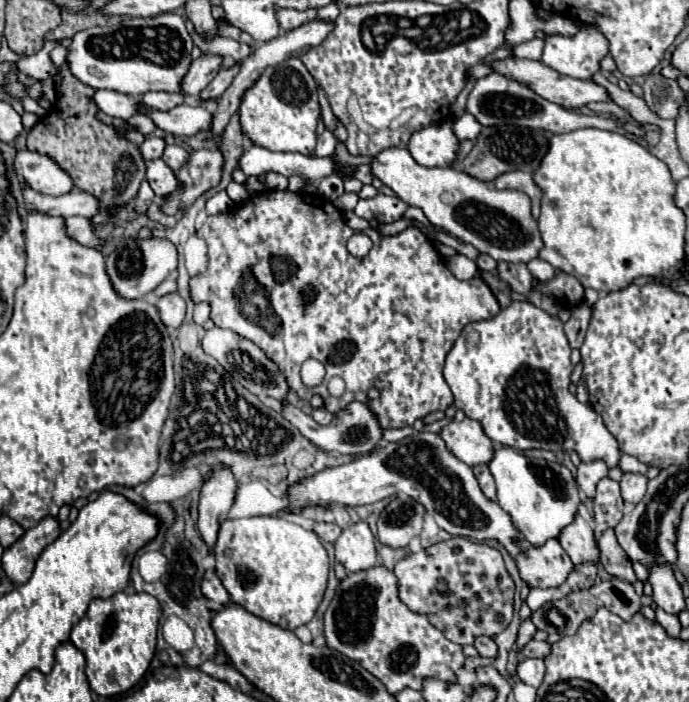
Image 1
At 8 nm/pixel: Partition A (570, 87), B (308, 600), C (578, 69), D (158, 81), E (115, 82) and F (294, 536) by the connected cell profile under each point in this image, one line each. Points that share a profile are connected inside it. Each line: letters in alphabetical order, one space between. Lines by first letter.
A
B F
C
D E

